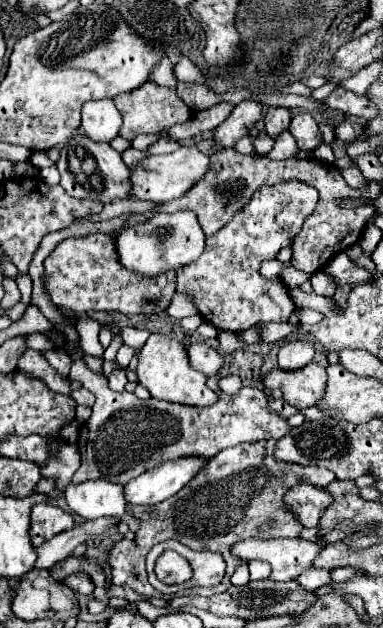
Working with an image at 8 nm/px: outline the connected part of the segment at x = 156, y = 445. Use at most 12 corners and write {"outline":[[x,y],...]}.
{"outline":[[82,358],[96,396],[74,484],[126,484],[178,456],[216,456],[292,426],[242,388],[214,408],[114,392]]}

